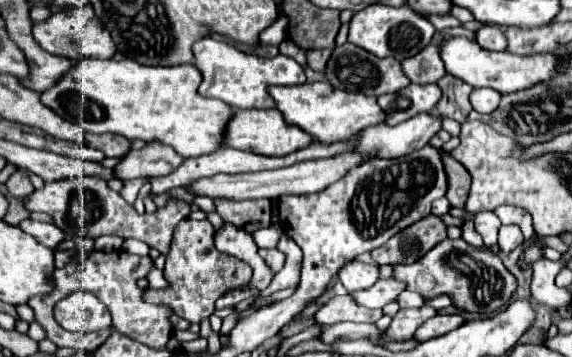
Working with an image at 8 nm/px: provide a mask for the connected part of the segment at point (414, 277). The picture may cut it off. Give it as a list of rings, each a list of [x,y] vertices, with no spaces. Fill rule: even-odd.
[[[442,240],[426,256],[414,264],[394,266],[394,278],[408,284],[408,290],[420,292],[426,298],[448,294],[452,302],[468,312],[496,314],[510,304],[510,296],[516,290],[516,278],[504,268],[498,254],[490,248],[474,248],[466,240]]]

